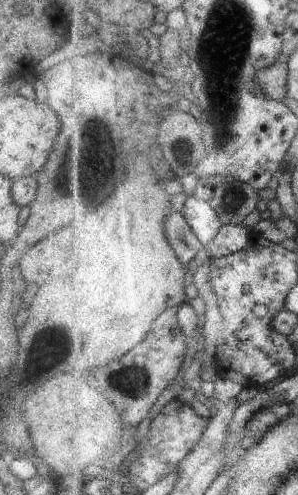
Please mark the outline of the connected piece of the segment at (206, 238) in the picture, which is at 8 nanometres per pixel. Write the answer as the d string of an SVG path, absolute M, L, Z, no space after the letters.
M190 196L182 212L188 224L192 226L192 230L196 232L196 236L200 238L200 242L204 246L211 246L222 228L222 216L216 212L216 208L206 200L198 200L196 196Z

